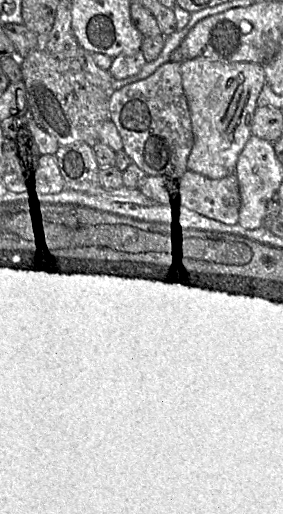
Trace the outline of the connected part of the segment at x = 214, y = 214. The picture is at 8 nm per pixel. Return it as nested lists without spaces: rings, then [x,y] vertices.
[[[188,169],[180,179],[175,180],[179,184],[179,201],[176,203],[184,203],[202,215],[226,224],[238,223],[241,198],[236,173],[212,179]]]

